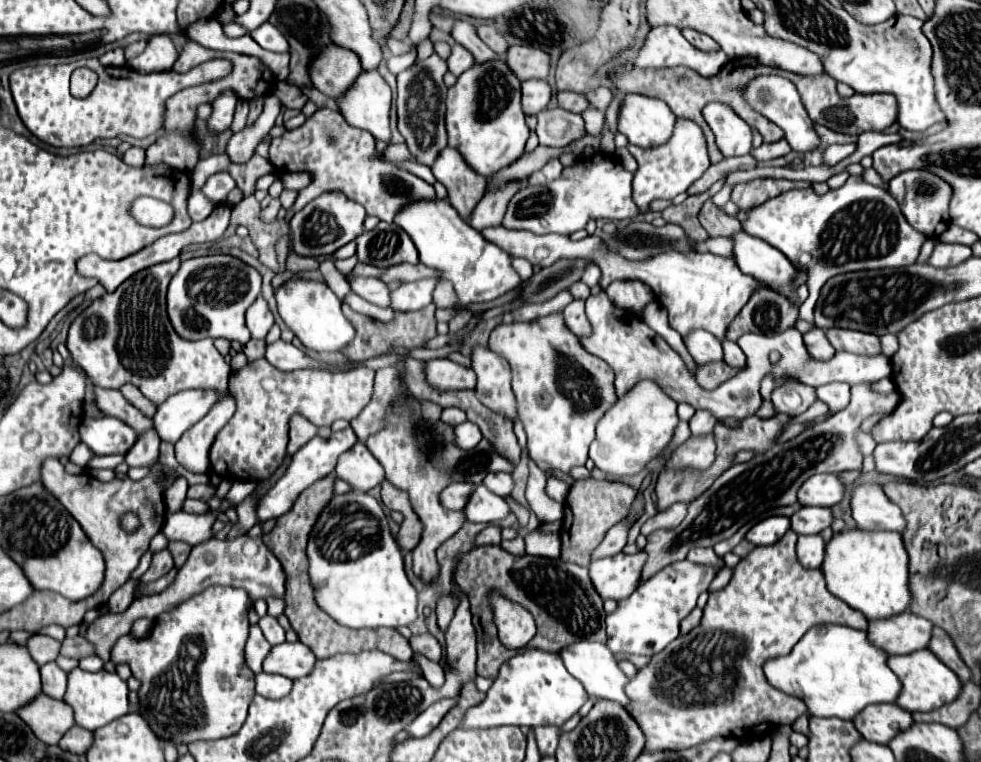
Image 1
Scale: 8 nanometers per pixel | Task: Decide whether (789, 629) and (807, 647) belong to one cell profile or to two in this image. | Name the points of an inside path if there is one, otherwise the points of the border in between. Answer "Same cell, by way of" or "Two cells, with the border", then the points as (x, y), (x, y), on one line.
Two cells, with the border (766, 662), (790, 653), (792, 648), (804, 637), (804, 634), (810, 628), (822, 627), (828, 624), (840, 625)

